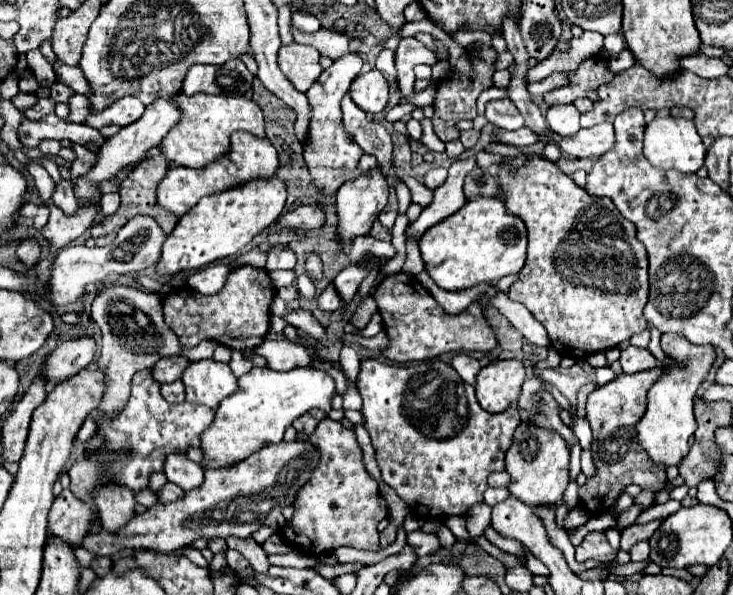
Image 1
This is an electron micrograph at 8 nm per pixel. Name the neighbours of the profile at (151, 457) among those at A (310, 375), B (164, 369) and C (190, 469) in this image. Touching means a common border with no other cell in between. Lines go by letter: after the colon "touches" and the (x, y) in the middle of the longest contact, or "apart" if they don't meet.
A: touches (206, 428)
B: touches (153, 377)
C: touches (170, 454)

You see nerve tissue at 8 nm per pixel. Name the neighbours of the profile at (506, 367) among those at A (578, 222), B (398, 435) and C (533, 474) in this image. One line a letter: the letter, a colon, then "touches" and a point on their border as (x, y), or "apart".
A: apart
B: touches (484, 408)
C: apart

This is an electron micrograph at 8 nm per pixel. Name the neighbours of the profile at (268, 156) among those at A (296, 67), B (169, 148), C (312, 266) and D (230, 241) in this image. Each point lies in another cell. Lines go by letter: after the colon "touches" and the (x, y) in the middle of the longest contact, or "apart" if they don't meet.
A: apart
B: touches (225, 153)
C: apart
D: touches (226, 190)

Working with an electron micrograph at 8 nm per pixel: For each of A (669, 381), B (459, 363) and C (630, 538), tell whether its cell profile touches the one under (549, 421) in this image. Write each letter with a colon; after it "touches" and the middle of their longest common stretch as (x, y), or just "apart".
A: apart
B: apart
C: apart

